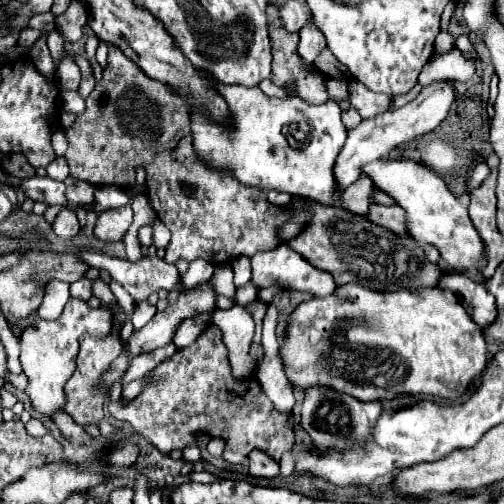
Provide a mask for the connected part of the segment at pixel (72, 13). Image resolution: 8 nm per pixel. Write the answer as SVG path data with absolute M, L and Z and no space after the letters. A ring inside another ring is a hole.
M72 1L68 11L62 13L56 19L56 25L58 25L58 33L66 41L78 41L80 35L82 35L84 25L86 25L86 11L84 11L84 7L80 7L80 3Z

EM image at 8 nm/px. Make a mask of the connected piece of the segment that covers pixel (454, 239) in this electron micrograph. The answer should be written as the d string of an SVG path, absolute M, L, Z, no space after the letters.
M394 159L394 161L372 161L364 167L374 181L374 185L396 199L400 207L406 209L408 231L420 243L430 243L440 251L442 261L462 271L474 279L480 277L488 263L486 243L470 221L468 209L458 203L442 177L438 177L430 167L416 163L412 159Z

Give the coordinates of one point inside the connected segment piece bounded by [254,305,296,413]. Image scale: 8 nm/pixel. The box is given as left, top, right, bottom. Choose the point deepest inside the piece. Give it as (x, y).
(268, 372)

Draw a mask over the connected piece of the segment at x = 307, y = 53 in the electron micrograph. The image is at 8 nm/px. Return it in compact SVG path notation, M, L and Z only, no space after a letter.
M310 19L302 29L300 29L300 45L298 45L298 51L300 55L304 57L306 63L312 63L322 49L326 49L326 41L322 37L324 33L320 33L316 29L316 23L314 19Z

